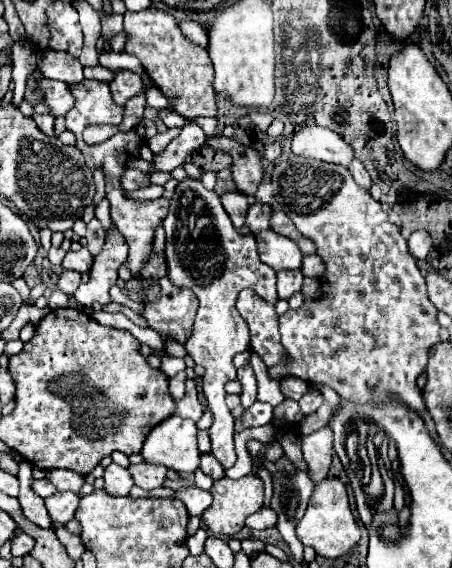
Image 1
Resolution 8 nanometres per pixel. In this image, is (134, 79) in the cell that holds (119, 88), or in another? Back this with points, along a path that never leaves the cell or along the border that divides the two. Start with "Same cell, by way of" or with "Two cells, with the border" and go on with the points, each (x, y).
Same cell, by way of (129, 90)

